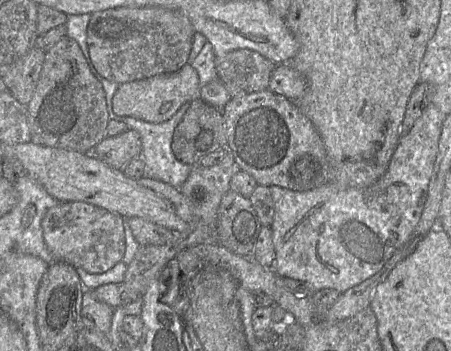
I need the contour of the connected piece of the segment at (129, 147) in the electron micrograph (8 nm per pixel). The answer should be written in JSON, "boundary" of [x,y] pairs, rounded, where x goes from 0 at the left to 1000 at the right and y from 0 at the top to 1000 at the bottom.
{"boundary":[[[284,368],[279,376],[271,379],[266,385],[259,385],[255,390],[233,390],[220,410],[215,410],[206,422],[202,436],[188,436],[188,439],[202,439],[202,442],[211,444],[213,450],[217,450],[220,456],[224,456],[226,462],[231,462],[233,467],[242,470],[244,476],[259,481],[259,484],[268,484],[290,456],[295,456],[304,447],[313,447],[313,433],[315,433],[315,402],[313,402],[313,390],[310,390],[308,379],[302,376],[299,370]]]}

